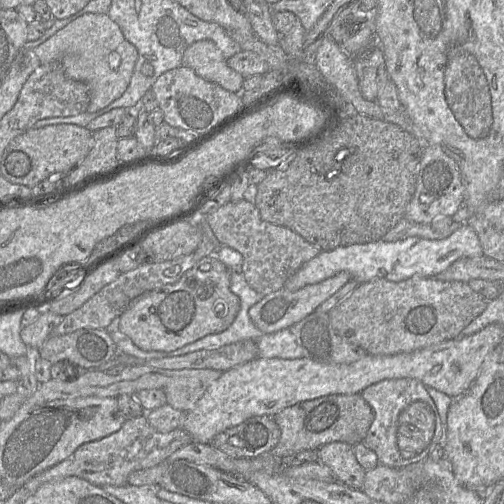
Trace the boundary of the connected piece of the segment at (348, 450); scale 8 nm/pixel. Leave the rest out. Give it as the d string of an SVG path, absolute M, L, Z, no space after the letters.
M332 442L320 447L318 453L318 462L327 466L336 480L354 490L362 490L366 471L356 459L353 446Z

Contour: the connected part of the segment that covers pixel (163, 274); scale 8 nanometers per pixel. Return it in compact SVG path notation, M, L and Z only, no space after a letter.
M192 253L169 261L147 262L136 269L121 273L115 281L103 287L80 308L63 316L60 324L52 331L52 335L65 335L83 328L106 329L114 318L121 316L135 298L145 292L176 283L197 261L195 254Z

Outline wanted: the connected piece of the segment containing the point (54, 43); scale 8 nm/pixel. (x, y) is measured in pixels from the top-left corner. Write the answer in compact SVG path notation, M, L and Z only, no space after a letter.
M85 13L77 17L37 46L35 52L41 64L59 63L66 76L88 86L90 102L86 111L89 113L108 106L125 92L138 59L137 48L124 37L117 23L103 13Z

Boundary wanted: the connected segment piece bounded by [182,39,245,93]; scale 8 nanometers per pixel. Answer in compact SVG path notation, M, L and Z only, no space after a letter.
M199 40L189 45L182 55L182 66L193 69L200 77L228 91L242 92L245 77L228 66L226 58L212 40Z

